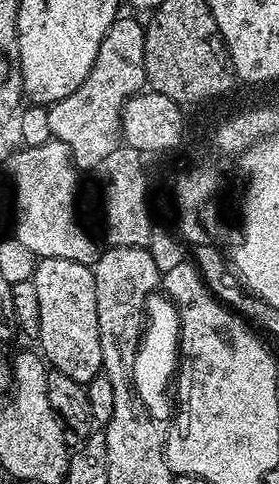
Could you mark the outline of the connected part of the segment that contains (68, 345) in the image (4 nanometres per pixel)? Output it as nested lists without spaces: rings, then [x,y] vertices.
[[[43,258],[38,261],[32,281],[39,296],[39,350],[44,361],[71,380],[88,384],[96,374],[102,373],[92,269],[72,260]]]

